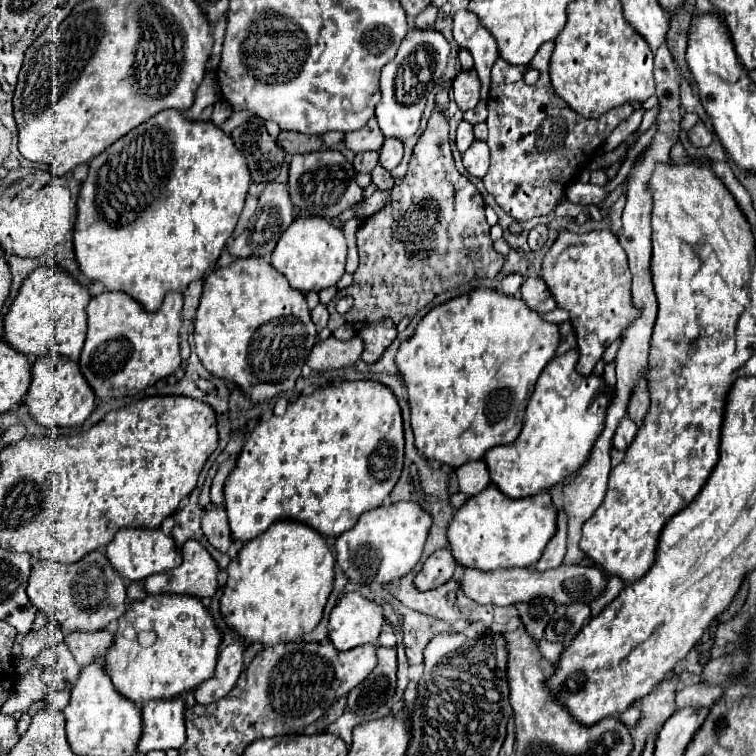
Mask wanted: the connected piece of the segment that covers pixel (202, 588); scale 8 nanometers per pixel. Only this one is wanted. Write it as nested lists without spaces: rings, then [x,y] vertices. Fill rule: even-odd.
[[[188,539],[182,547],[182,565],[166,573],[150,575],[144,581],[144,589],[152,595],[180,593],[210,599],[220,587],[220,575],[222,569],[218,567],[216,559],[208,553],[208,549],[200,541]]]

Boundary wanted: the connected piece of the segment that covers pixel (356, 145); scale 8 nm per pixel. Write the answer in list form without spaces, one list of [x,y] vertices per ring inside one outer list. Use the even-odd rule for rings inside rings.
[[[372,117],[362,129],[358,131],[352,131],[352,133],[346,133],[346,139],[344,139],[346,147],[352,149],[354,153],[362,153],[362,151],[378,151],[384,143],[384,135],[378,127],[378,121],[376,117]]]

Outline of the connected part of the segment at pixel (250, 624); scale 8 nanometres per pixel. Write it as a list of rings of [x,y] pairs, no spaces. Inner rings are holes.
[[[280,519],[262,535],[244,543],[228,565],[228,581],[220,599],[224,621],[242,637],[276,645],[296,641],[322,619],[334,583],[334,555],[322,533],[292,519]]]

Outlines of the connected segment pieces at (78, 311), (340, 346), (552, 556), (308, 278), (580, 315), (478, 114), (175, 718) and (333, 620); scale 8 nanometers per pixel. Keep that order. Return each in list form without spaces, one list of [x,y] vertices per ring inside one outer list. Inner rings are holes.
[[[54,267],[34,269],[22,283],[4,317],[4,341],[20,353],[42,357],[50,353],[78,361],[86,337],[86,305],[92,295],[68,271]]]
[[[354,335],[348,341],[340,341],[336,337],[328,337],[326,341],[318,341],[308,355],[306,363],[314,371],[330,371],[330,369],[340,369],[352,365],[364,349],[364,341]]]
[[[558,513],[558,533],[554,535],[554,541],[546,547],[546,553],[542,555],[542,561],[538,561],[536,571],[548,571],[562,565],[562,557],[566,553],[566,513]]]
[[[306,215],[306,217],[296,217],[294,223],[282,233],[280,241],[276,243],[276,249],[272,251],[270,263],[288,279],[288,283],[294,289],[308,293],[312,289],[320,291],[330,285],[336,285],[338,279],[344,275],[346,255],[348,255],[348,245],[342,229],[338,229],[330,219]]]
[[[560,231],[554,245],[544,255],[542,279],[552,291],[558,307],[570,311],[570,323],[574,325],[580,349],[578,373],[590,375],[606,347],[640,315],[632,303],[632,277],[628,271],[626,251],[612,231],[590,231],[582,235]]]
[[[480,101],[480,103],[478,103],[478,107],[464,111],[464,119],[466,119],[468,123],[472,123],[472,125],[476,125],[476,123],[484,121],[484,119],[486,119],[486,103],[484,103],[484,101]]]
[[[174,697],[170,701],[148,701],[142,709],[144,729],[138,751],[148,753],[152,749],[180,749],[186,741],[184,709],[186,703],[182,697]]]
[[[346,593],[330,613],[330,641],[338,651],[348,651],[364,643],[376,643],[386,623],[382,605],[358,593]]]

